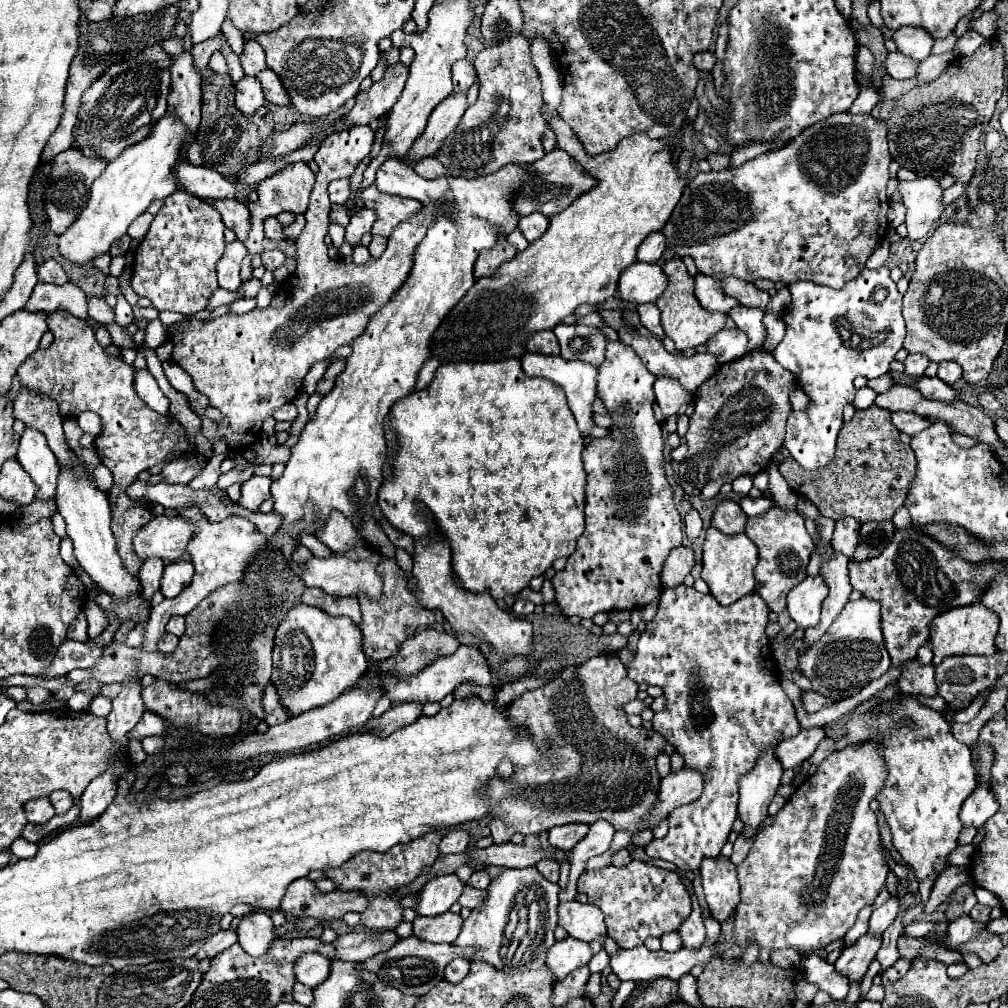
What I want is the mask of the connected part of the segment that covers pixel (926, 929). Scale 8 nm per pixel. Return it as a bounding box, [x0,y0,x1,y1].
[903,920,935,938]

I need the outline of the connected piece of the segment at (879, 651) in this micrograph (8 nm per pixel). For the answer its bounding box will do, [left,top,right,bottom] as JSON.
[799,598,891,700]

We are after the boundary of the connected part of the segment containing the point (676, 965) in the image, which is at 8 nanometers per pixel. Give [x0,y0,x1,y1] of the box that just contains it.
[611,940,717,982]

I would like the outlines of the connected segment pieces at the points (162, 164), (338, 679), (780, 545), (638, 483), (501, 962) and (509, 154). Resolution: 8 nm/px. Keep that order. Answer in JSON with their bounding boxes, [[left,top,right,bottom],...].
[[59,112,189,264],[271,604,367,716],[745,506,815,612],[551,340,683,618],[455,868,559,974],[435,36,547,178]]

